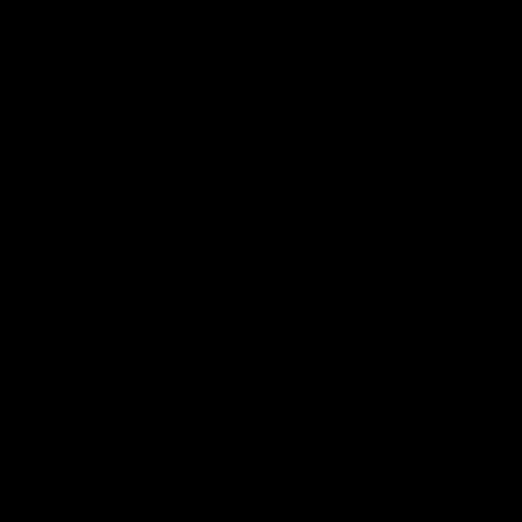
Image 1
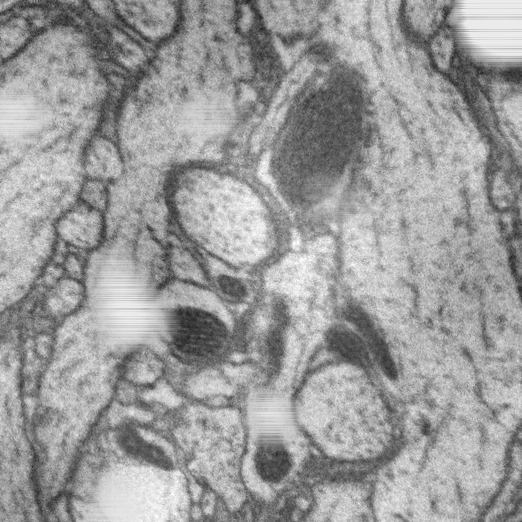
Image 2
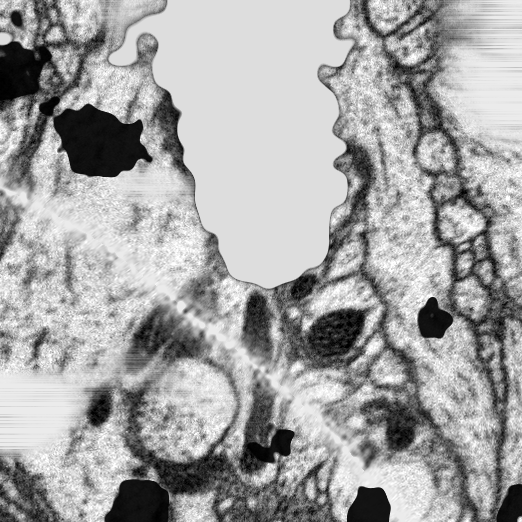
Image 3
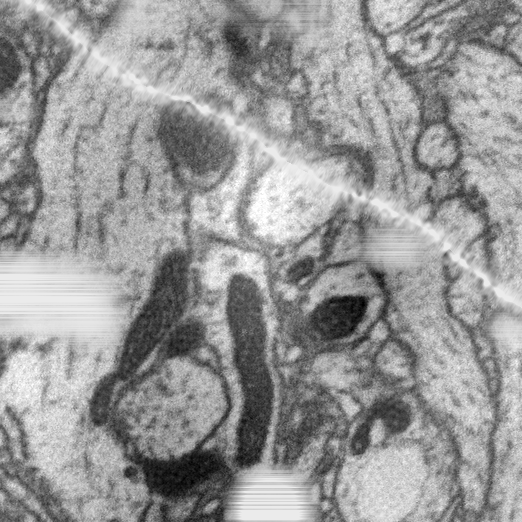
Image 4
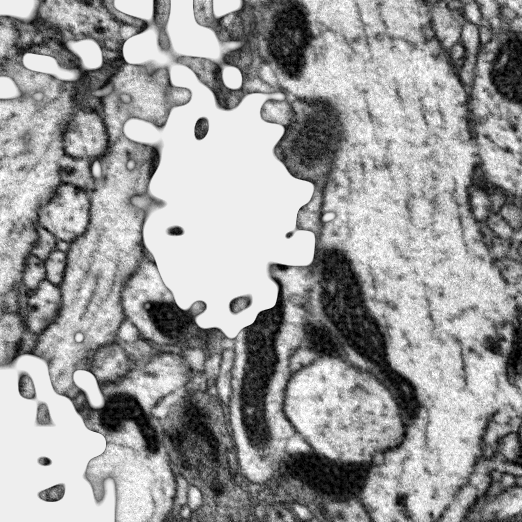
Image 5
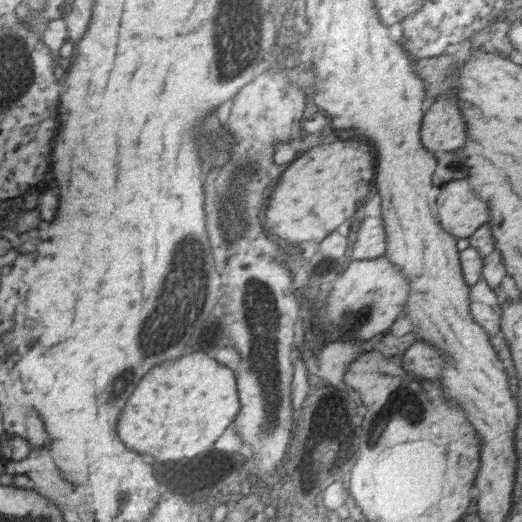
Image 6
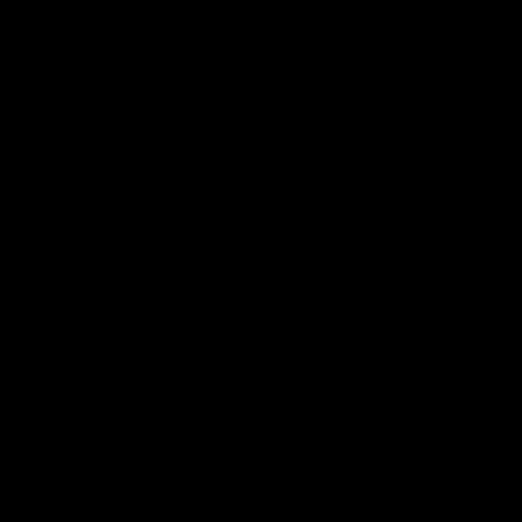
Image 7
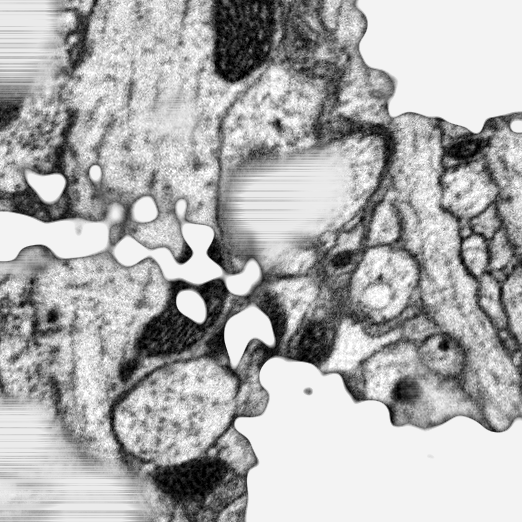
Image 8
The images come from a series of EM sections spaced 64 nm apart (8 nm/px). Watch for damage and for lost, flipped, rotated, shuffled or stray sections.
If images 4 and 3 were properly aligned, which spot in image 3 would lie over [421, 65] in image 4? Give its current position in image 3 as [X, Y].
[421, 64]

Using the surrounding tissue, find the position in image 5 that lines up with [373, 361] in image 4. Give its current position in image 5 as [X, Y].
[140, 366]

